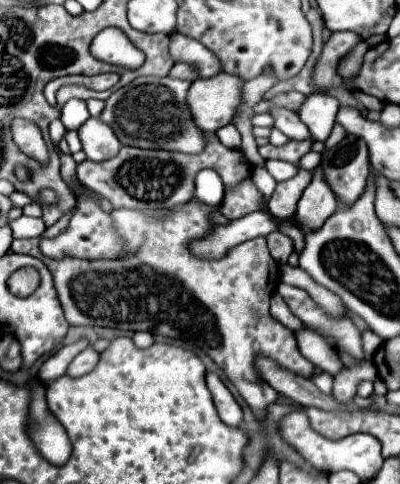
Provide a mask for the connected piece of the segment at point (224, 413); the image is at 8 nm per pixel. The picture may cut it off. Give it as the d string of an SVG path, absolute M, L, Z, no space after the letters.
M215 372L207 374L207 386L209 386L211 394L213 394L213 402L215 402L215 408L219 412L219 418L227 426L239 426L241 420L243 420L241 406L235 402L235 398L231 396L227 386L221 382L221 378Z

